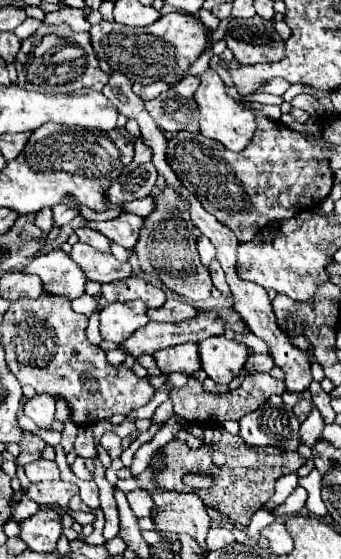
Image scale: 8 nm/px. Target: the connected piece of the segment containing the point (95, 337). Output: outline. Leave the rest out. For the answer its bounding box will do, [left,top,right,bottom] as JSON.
[86,311,102,345]

